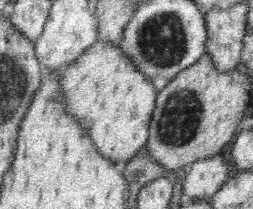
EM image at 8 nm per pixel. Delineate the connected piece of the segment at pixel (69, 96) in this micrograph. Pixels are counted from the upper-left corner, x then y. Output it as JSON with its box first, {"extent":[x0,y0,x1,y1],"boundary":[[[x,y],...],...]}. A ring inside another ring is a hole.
{"extent":[61,40,160,162],"boundary":[[[98,40],[88,48],[62,72],[61,92],[65,94],[65,110],[89,128],[93,144],[111,162],[129,162],[148,144],[160,92],[137,70],[120,42]]]}

